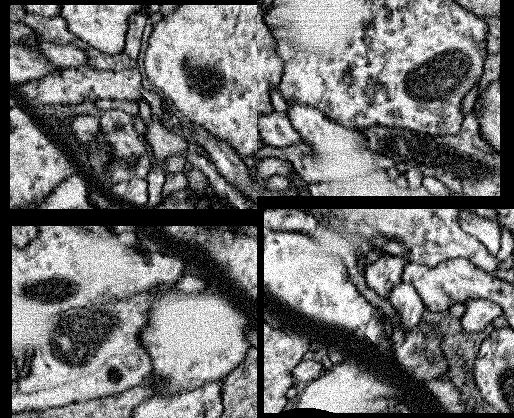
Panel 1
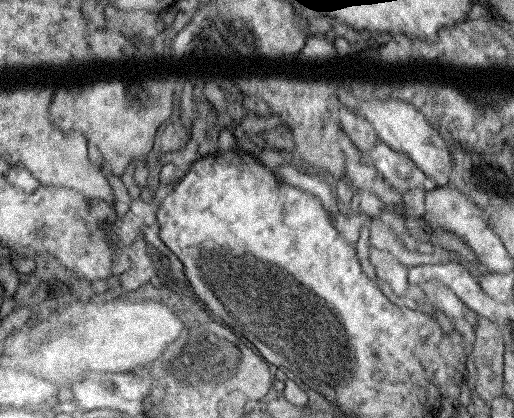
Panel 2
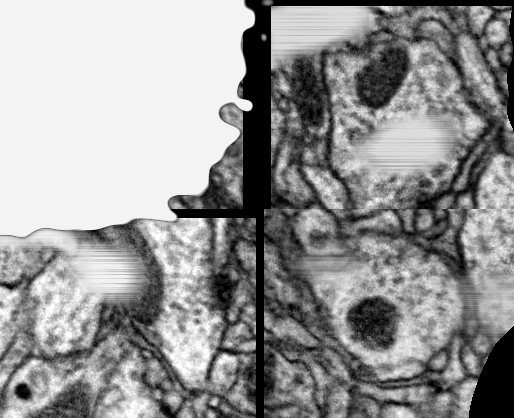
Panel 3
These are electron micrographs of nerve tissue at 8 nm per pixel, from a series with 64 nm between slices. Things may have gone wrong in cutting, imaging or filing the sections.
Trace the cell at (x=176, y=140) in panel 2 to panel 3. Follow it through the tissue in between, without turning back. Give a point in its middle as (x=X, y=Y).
(x=223, y=370)

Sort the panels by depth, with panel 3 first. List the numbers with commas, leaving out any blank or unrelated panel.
3, 1, 2

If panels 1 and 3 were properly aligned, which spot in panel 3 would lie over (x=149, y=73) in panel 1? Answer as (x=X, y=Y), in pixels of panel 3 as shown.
(x=371, y=375)

